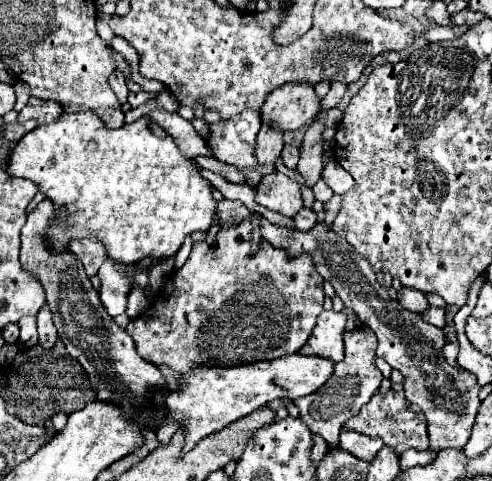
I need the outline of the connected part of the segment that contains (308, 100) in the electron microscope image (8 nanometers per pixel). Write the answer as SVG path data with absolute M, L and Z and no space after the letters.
M303 81L287 83L275 89L261 107L263 123L271 123L275 129L291 131L311 123L321 111L321 99L315 93L315 85Z

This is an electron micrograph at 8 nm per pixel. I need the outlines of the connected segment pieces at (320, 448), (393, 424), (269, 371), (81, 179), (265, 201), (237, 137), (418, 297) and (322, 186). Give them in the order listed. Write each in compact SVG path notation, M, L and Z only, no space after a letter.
M313 434L313 446L311 449L311 459L318 464L328 452L328 446L324 439L317 434Z
M377 391L371 401L367 405L363 405L363 409L351 417L351 421L347 421L347 425L343 425L343 429L349 431L359 431L363 435L369 437L381 437L385 445L391 445L397 455L401 455L407 449L417 449L417 451L425 451L429 447L427 441L427 419L423 417L423 411L405 399L403 391Z
M291 355L273 361L259 361L251 365L239 365L231 369L205 369L199 367L191 375L183 375L179 383L179 391L169 391L163 395L163 405L167 407L167 419L183 421L181 429L185 429L187 437L181 455L195 447L195 443L225 425L253 413L259 407L265 407L269 401L277 397L299 399L315 393L335 371L335 361L327 361L327 357L307 357L307 355Z
M93 111L63 113L59 121L35 127L15 145L7 173L33 181L57 207L59 223L51 225L47 233L51 249L65 251L73 237L99 233L97 239L105 243L107 255L115 261L135 263L149 255L165 259L179 251L189 233L207 231L213 225L217 211L217 201L213 197L215 187L201 175L197 161L185 157L169 133L163 137L155 135L151 123L151 117L141 117L135 123L109 129Z
M283 173L265 175L255 191L257 191L255 201L259 205L277 211L285 217L293 217L303 207L299 185L285 177Z
M247 109L231 119L211 125L209 145L215 151L215 157L239 169L257 171L259 161L255 161L255 139L259 127L261 121L257 109Z
M403 287L403 289L397 293L397 301L399 301L407 311L423 313L423 311L429 309L427 295L425 295L425 293L419 293L419 291L415 291L415 289L407 289L407 287Z
M323 177L319 179L319 183L315 183L313 193L315 193L315 199L319 199L319 201L323 201L323 203L327 203L327 201L333 197L333 189L327 187L327 183L323 181Z

